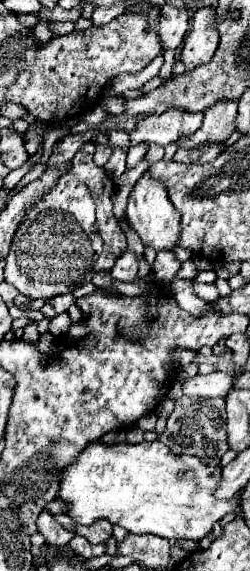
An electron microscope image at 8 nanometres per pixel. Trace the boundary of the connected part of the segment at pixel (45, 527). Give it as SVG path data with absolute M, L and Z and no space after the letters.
M43 511L37 519L37 527L39 527L39 533L45 537L45 541L49 545L55 545L55 547L65 547L73 537L69 537L69 531L55 521L55 515L51 515L49 511Z

